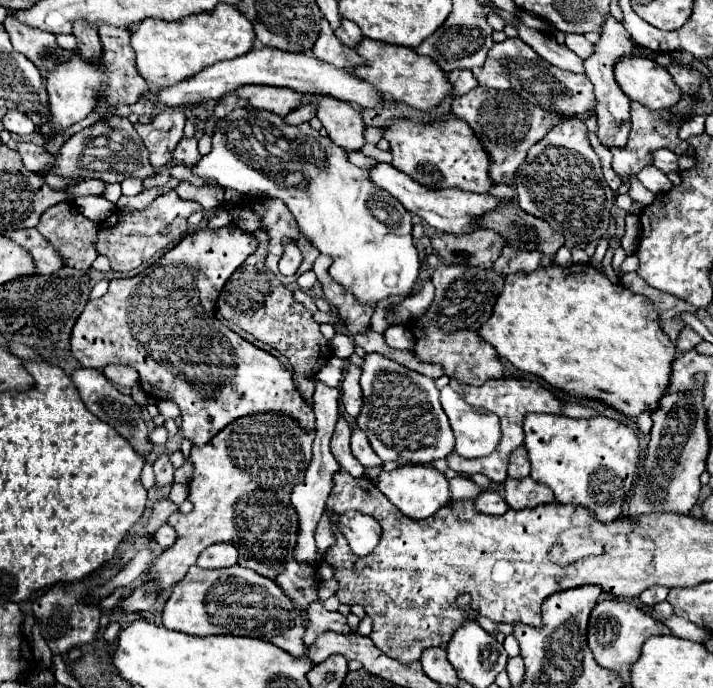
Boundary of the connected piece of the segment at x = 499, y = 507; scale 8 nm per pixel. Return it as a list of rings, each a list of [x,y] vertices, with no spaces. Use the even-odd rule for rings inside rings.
[[[480,492],[474,500],[474,508],[476,512],[482,512],[482,514],[500,516],[508,510],[508,504],[498,492]]]

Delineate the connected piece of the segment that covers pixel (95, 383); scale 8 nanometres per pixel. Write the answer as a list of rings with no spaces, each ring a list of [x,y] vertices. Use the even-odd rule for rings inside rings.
[[[76,368],[72,370],[70,374],[72,382],[76,384],[80,396],[82,396],[82,402],[86,404],[86,408],[96,414],[100,420],[108,422],[108,424],[114,424],[114,428],[124,436],[124,438],[130,438],[134,440],[132,446],[136,446],[136,450],[142,454],[142,456],[148,456],[152,444],[148,440],[148,430],[146,430],[146,424],[144,424],[144,418],[142,418],[142,412],[140,408],[134,404],[134,400],[126,394],[122,394],[116,386],[112,386],[112,382],[100,372],[100,370],[92,370],[92,368]]]

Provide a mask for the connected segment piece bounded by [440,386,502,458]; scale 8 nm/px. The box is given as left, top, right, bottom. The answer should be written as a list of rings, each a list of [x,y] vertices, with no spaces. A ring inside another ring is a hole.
[[[452,386],[440,390],[442,408],[456,436],[454,452],[462,458],[482,458],[496,450],[502,430],[496,414],[472,410]]]

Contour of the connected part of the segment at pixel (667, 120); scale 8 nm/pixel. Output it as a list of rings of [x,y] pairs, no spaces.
[[[682,94],[680,102],[674,104],[670,110],[664,110],[664,112],[652,112],[648,108],[636,106],[636,102],[630,102],[630,122],[632,122],[632,126],[630,126],[628,144],[624,148],[612,148],[610,150],[614,154],[614,160],[612,160],[614,172],[618,176],[636,174],[646,164],[652,164],[652,160],[654,160],[652,152],[656,152],[660,148],[668,148],[668,150],[676,152],[678,156],[694,156],[694,150],[690,148],[690,144],[686,140],[678,138],[678,130],[682,126],[682,120],[684,120],[686,112],[692,110],[694,102],[696,102],[694,94]]]

